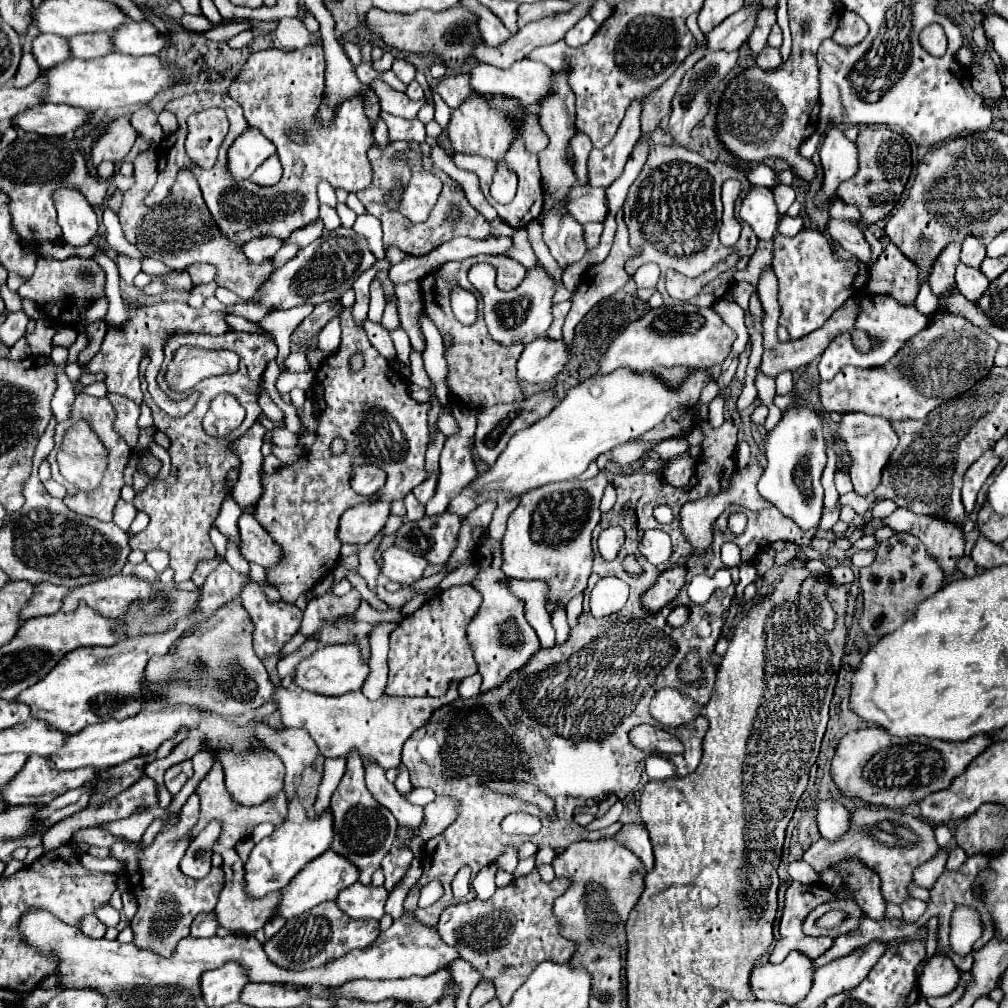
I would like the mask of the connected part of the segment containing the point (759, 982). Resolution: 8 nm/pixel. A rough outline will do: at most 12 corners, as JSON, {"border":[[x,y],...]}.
{"border":[[794,951],[756,963],[756,999],[794,1005],[808,995],[812,959]]}

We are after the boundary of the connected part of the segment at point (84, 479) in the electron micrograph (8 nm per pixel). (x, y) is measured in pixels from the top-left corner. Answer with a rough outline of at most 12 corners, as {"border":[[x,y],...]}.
{"border":[[86,421],[60,445],[62,477],[80,491],[100,485],[107,449]]}

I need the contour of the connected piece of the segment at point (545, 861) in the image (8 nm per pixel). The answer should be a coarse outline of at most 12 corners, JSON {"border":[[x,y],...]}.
{"border":[[550,847],[538,849],[534,869],[550,865],[556,853]]}

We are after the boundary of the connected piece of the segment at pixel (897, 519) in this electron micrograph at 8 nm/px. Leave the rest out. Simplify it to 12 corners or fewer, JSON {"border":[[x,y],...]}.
{"border":[[894,511],[884,523],[914,533],[948,577],[964,555],[960,525]]}

